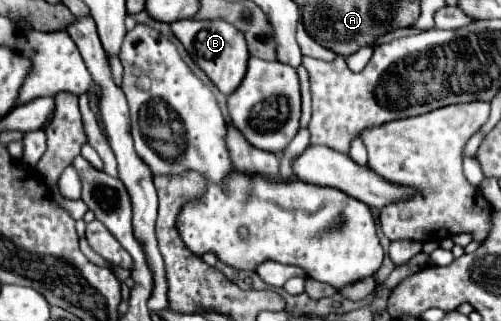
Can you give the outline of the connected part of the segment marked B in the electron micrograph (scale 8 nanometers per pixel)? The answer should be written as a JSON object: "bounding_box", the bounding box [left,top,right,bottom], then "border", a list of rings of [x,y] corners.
{"bounding_box":[170,20,248,96],"border":[[[180,20],[170,24],[174,36],[182,42],[190,58],[204,70],[204,74],[214,82],[214,86],[228,96],[234,92],[244,74],[246,74],[246,62],[248,62],[248,50],[246,50],[246,40],[240,30],[230,26],[228,22],[222,20]]]}

